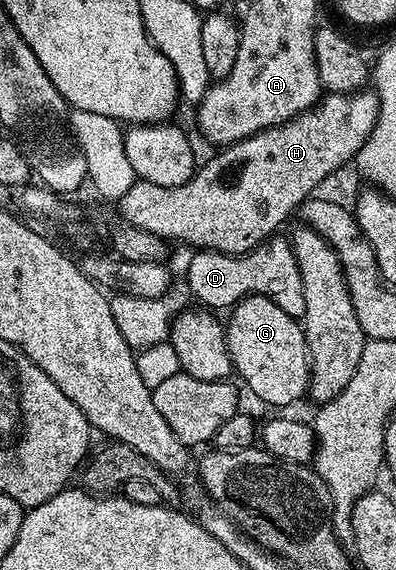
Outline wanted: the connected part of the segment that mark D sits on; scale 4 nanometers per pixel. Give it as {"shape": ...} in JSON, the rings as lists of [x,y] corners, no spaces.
{"shape":[[[279,232],[271,235],[245,254],[223,254],[216,250],[194,251],[187,266],[190,292],[200,301],[200,305],[211,310],[230,309],[250,293],[265,294],[287,315],[300,319],[305,313],[304,281],[301,280],[300,266],[290,239],[281,235]]]}

